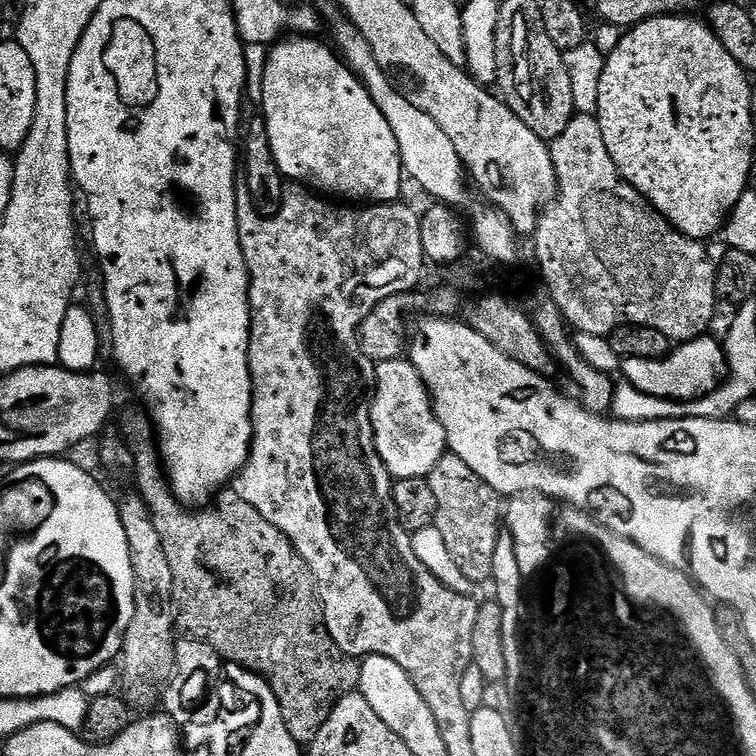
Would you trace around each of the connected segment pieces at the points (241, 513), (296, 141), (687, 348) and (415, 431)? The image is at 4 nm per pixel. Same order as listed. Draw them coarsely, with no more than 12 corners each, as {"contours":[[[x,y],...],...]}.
{"contours":[[[118,416],[177,629],[265,677],[312,744],[359,663],[298,550],[236,491],[173,496]],[[308,34],[264,64],[262,115],[289,181],[391,204],[398,138]],[[685,340],[663,360],[623,361],[642,394],[687,402],[726,376],[723,343]],[[411,360],[375,365],[376,449],[427,478],[448,439]]]}

